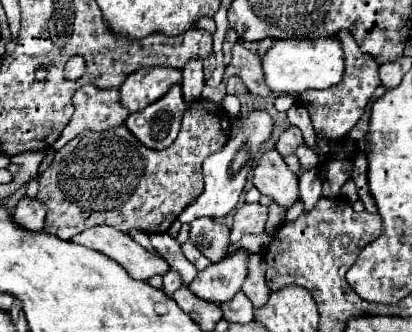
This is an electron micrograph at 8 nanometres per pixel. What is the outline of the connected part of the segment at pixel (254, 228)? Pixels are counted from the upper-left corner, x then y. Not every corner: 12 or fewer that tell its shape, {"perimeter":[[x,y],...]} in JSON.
{"perimeter":[[261,203],[237,207],[231,243],[243,235],[263,233],[267,207]]}

